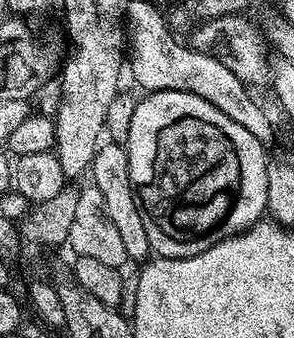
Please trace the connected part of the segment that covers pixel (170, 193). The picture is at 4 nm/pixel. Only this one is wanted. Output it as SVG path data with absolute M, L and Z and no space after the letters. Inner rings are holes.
M152 91L143 94L137 100L135 113L132 114L131 128L125 145L130 166L130 180L134 186L134 194L138 197L138 207L144 217L144 229L148 233L153 254L164 259L187 259L196 253L204 253L204 249L212 249L220 241L246 231L253 223L259 222L266 215L268 201L268 162L267 148L256 136L252 136L246 129L224 113L210 105L203 97L194 96L190 92Z

